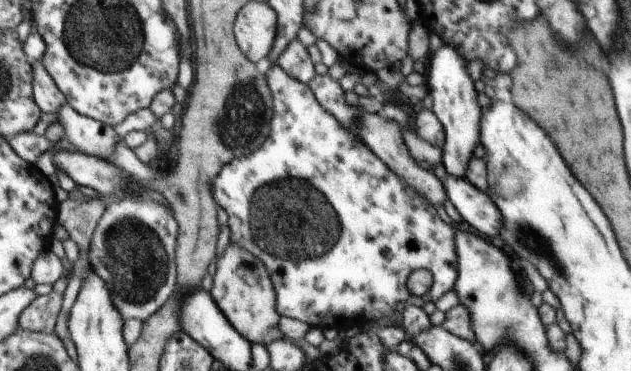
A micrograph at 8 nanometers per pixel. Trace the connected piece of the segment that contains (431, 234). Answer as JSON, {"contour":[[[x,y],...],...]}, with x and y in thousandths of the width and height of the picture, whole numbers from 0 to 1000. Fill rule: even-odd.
{"contour":[[[442,170],[429,173],[422,199],[434,256],[436,288],[436,310],[429,321],[429,367],[422,372],[420,383],[396,418],[372,429],[357,445],[334,488],[334,507],[342,547],[361,580],[365,650],[399,679],[423,720],[431,763],[436,768],[442,846],[453,860],[474,860],[506,887],[515,881],[528,881],[536,892],[572,887],[580,871],[602,860],[602,854],[624,857],[635,844],[640,822],[669,830],[678,811],[688,817],[694,801],[710,790],[726,752],[726,687],[721,682],[723,601],[716,593],[704,596],[704,585],[697,585],[697,563],[691,563],[693,553],[685,553],[685,544],[653,509],[615,445],[602,434],[601,423],[596,423],[571,375],[566,375],[532,313],[528,313],[528,305],[523,305],[504,272],[490,226],[463,208],[448,181],[444,181]],[[661,725],[677,725],[685,739],[681,779],[669,801],[655,798],[643,779],[647,744]]]}

